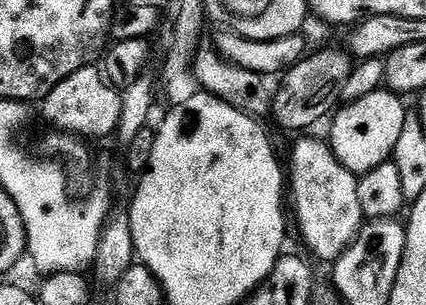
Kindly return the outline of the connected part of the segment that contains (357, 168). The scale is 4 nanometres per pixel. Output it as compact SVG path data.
M382 88L371 92L371 96L363 96L363 100L355 100L348 104L342 105L341 111L334 113L333 127L329 130L327 141L333 148L333 154L336 158L346 166L352 174L358 176L371 172L375 168L379 168L379 164L390 161L393 157L393 149L399 140L399 132L403 132L403 124L407 107L404 106L402 99L394 94L388 88Z

